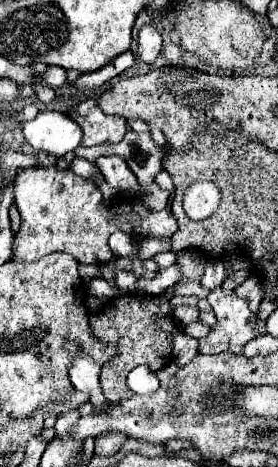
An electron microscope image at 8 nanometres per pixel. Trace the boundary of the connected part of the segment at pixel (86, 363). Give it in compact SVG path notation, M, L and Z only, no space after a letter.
M80 352L72 358L70 370L68 370L72 386L76 390L82 390L82 392L90 394L90 402L92 402L94 410L102 410L102 408L108 406L108 400L104 398L104 394L100 390L100 384L98 384L100 372L102 372L102 364L94 362L92 356L80 354Z

